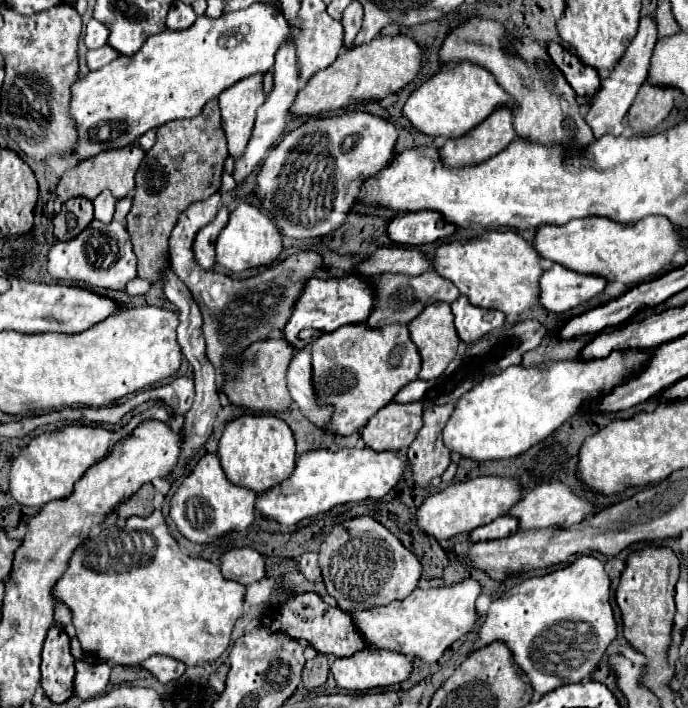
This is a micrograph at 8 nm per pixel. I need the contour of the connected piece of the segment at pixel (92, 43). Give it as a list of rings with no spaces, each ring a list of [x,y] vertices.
[[[92,18],[84,28],[84,44],[86,44],[86,48],[104,46],[106,38],[108,38],[108,30],[104,30],[104,26],[100,26],[100,22],[94,22],[94,18]]]

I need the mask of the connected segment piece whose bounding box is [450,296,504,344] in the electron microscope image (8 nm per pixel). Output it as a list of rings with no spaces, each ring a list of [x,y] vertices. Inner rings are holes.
[[[458,296],[450,306],[452,306],[458,338],[466,344],[476,342],[476,338],[482,338],[486,332],[504,326],[504,314],[500,314],[498,310],[484,310],[472,306],[464,296]],[[486,312],[490,314],[490,318],[484,318]]]

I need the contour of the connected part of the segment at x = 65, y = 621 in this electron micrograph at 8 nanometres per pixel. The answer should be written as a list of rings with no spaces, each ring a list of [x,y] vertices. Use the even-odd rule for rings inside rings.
[[[58,602],[55,605],[59,605],[54,609],[53,624],[59,624],[62,627],[72,623],[72,613],[70,609],[62,602]]]

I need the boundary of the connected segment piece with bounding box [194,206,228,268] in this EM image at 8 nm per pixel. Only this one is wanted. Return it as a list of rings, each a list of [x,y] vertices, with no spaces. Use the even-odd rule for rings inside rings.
[[[220,208],[216,218],[204,226],[196,240],[194,240],[194,256],[196,256],[196,262],[202,266],[202,268],[212,268],[214,266],[214,244],[216,244],[216,238],[220,234],[220,230],[226,226],[228,222],[228,208]]]

